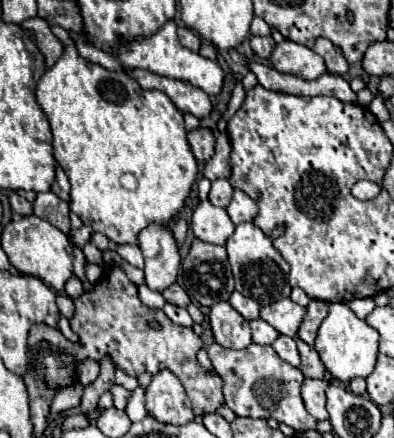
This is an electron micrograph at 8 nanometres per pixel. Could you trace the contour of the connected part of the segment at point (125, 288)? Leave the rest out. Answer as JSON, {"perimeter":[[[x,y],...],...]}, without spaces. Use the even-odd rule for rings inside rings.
{"perimeter":[[[108,268],[102,280],[92,290],[86,290],[80,298],[74,300],[74,306],[76,314],[70,320],[70,326],[76,334],[80,334],[80,344],[72,344],[54,328],[36,324],[30,330],[30,348],[36,348],[38,342],[46,340],[52,348],[64,348],[66,352],[70,352],[74,356],[74,364],[78,364],[84,358],[100,360],[104,354],[110,354],[116,368],[122,368],[130,376],[140,376],[144,372],[156,374],[158,370],[168,368],[180,378],[192,402],[194,414],[206,416],[216,412],[218,406],[224,404],[222,378],[202,372],[196,360],[196,352],[202,348],[200,336],[196,336],[192,328],[184,328],[168,320],[168,316],[162,310],[144,306],[138,298],[136,284],[132,284],[120,268]],[[150,320],[160,322],[160,328],[154,330],[150,326]]]}

